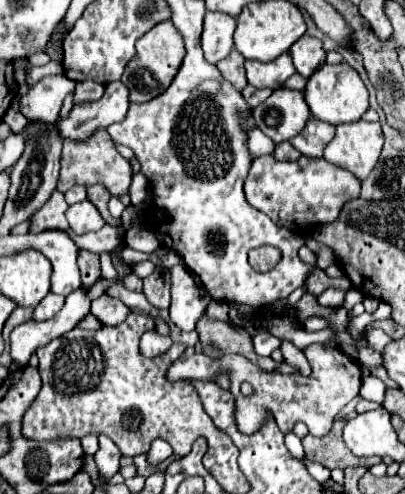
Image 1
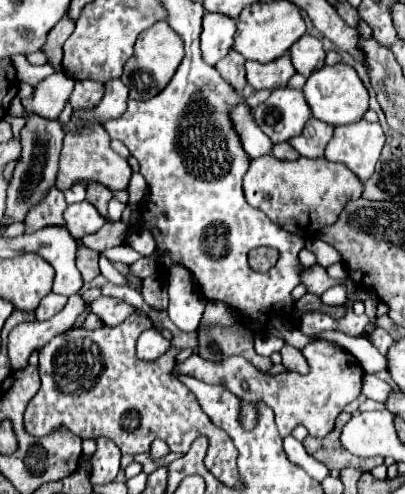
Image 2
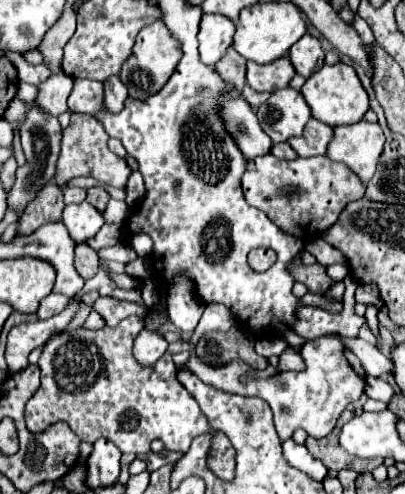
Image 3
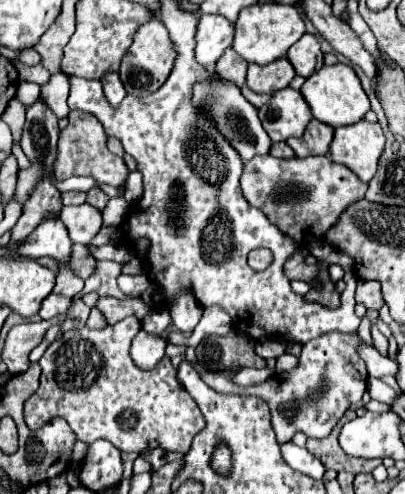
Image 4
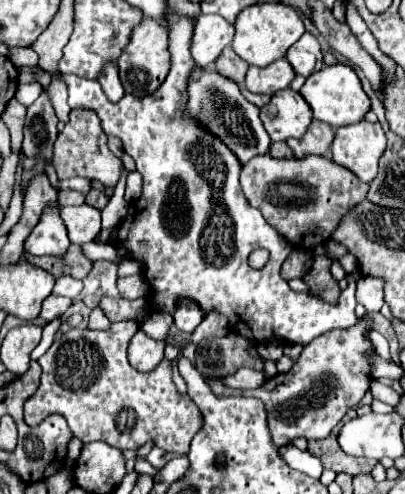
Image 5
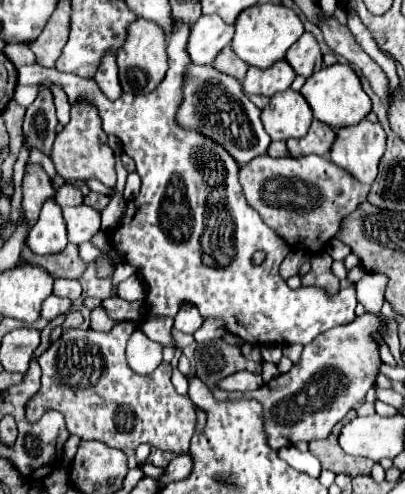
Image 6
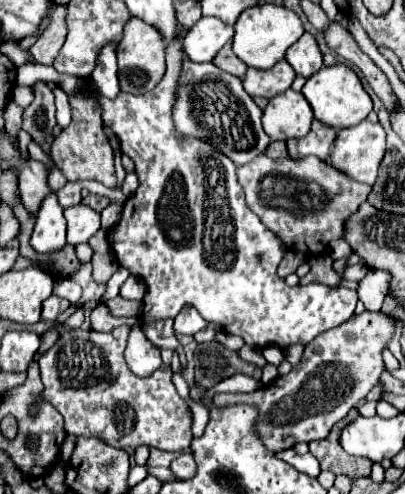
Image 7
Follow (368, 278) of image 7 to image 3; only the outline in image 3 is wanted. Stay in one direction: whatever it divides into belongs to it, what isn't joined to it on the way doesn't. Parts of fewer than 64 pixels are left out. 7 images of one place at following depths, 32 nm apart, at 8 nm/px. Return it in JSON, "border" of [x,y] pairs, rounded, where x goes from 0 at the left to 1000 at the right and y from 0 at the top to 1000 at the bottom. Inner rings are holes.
{"border":[[[894,575],[884,579],[884,587],[879,587],[879,611],[894,611],[894,615],[919,615],[919,619],[928,619],[928,623],[938,623],[943,619],[943,611],[938,611],[938,603],[933,603],[938,595],[928,591],[928,583],[919,583],[919,575],[909,575],[909,583],[899,583]]]}

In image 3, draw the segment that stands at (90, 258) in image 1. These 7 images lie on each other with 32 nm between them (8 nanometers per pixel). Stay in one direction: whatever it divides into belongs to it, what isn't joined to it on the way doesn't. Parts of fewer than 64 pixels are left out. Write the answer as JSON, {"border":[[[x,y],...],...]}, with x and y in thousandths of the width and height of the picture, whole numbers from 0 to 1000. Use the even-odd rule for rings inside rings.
{"border":[[[193,494],[188,498],[188,526],[183,526],[188,547],[198,551],[198,559],[207,567],[227,563],[242,551],[242,514],[212,498],[212,494]]]}

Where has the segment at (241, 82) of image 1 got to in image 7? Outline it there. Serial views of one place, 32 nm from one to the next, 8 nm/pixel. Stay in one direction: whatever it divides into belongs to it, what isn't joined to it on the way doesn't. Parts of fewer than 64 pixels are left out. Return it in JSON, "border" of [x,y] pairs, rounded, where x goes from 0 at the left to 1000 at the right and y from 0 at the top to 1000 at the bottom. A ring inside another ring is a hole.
{"border":[[[568,85],[533,109],[528,130],[533,130],[543,142],[553,142],[553,146],[563,146],[563,150],[578,150],[578,154],[593,158],[593,162],[602,162],[602,150],[607,150],[607,138],[612,138],[612,134],[573,105],[573,89],[568,89]]]}

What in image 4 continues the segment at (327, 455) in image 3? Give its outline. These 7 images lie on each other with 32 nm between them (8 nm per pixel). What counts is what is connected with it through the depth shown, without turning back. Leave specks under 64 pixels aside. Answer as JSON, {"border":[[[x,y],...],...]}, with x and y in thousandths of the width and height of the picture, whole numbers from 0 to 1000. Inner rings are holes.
{"border":[[[854,830],[854,838],[844,842],[844,850],[830,858],[830,866],[815,874],[815,883],[795,887],[795,891],[775,891],[775,887],[760,887],[756,895],[756,907],[765,911],[765,919],[775,919],[805,947],[815,951],[854,951],[854,955],[874,955],[874,960],[889,960],[889,955],[919,955],[933,939],[943,939],[943,931],[904,931],[904,927],[874,927],[874,923],[859,923],[840,899],[835,899],[835,879],[840,879],[840,866],[849,854],[869,850],[879,842],[874,830]]]}

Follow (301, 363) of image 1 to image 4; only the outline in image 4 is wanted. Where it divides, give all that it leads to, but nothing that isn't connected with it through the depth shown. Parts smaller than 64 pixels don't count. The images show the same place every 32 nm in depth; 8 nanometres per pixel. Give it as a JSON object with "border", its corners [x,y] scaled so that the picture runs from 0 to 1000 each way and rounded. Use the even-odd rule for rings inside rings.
{"border":[[[701,713],[691,725],[686,725],[686,733],[681,733],[681,753],[706,753],[706,749],[726,749],[736,741],[736,721],[726,721],[726,717],[711,717],[711,713]]]}

